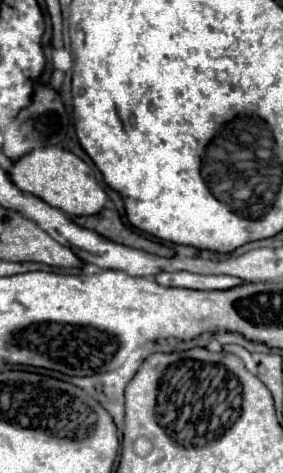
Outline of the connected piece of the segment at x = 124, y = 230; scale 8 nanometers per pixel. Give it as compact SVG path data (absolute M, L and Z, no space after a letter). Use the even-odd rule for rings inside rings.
M103 209L97 215L89 215L89 217L75 217L75 223L79 223L85 229L97 231L101 237L109 239L109 241L117 241L121 245L133 245L135 249L145 249L147 253L157 253L161 257L171 257L175 255L173 249L161 245L159 241L147 239L135 231L131 231L127 225L123 225L121 217L117 211L113 209Z

